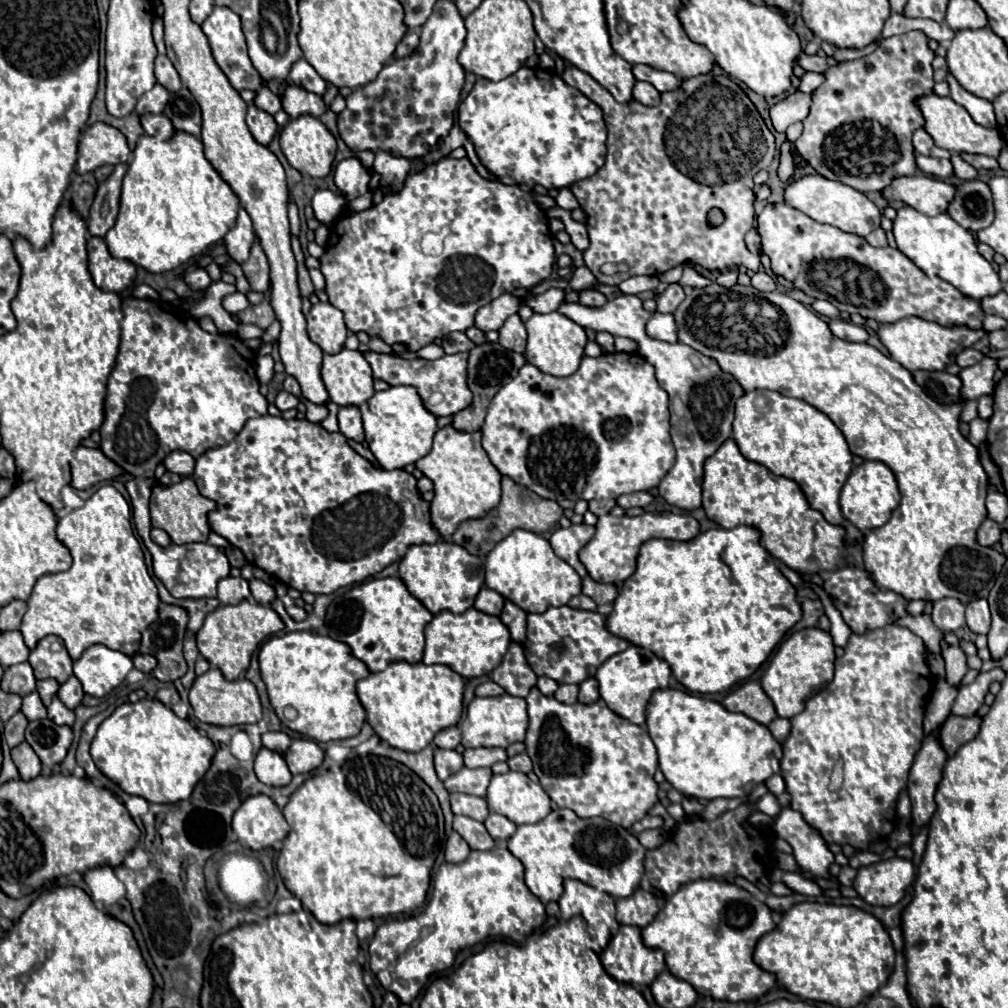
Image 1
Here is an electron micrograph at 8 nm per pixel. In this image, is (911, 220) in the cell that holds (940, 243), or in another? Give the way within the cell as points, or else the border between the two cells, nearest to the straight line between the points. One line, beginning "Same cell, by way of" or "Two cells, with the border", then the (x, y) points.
Same cell, by way of (927, 228)

